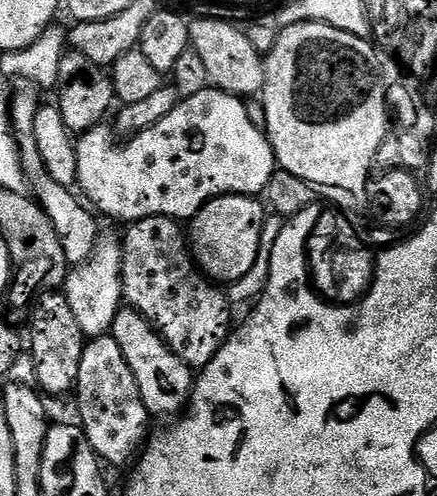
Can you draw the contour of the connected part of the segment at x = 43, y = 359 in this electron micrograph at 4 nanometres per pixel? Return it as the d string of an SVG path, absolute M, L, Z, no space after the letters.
M47 291L33 302L34 314L30 317L30 341L28 337L28 354L34 360L35 379L37 388L43 394L58 397L61 393L66 393L75 388L80 375L80 359L82 358L82 346L84 338L80 331L80 325L76 323L76 317L72 315L72 309L68 307L68 299L65 292Z

